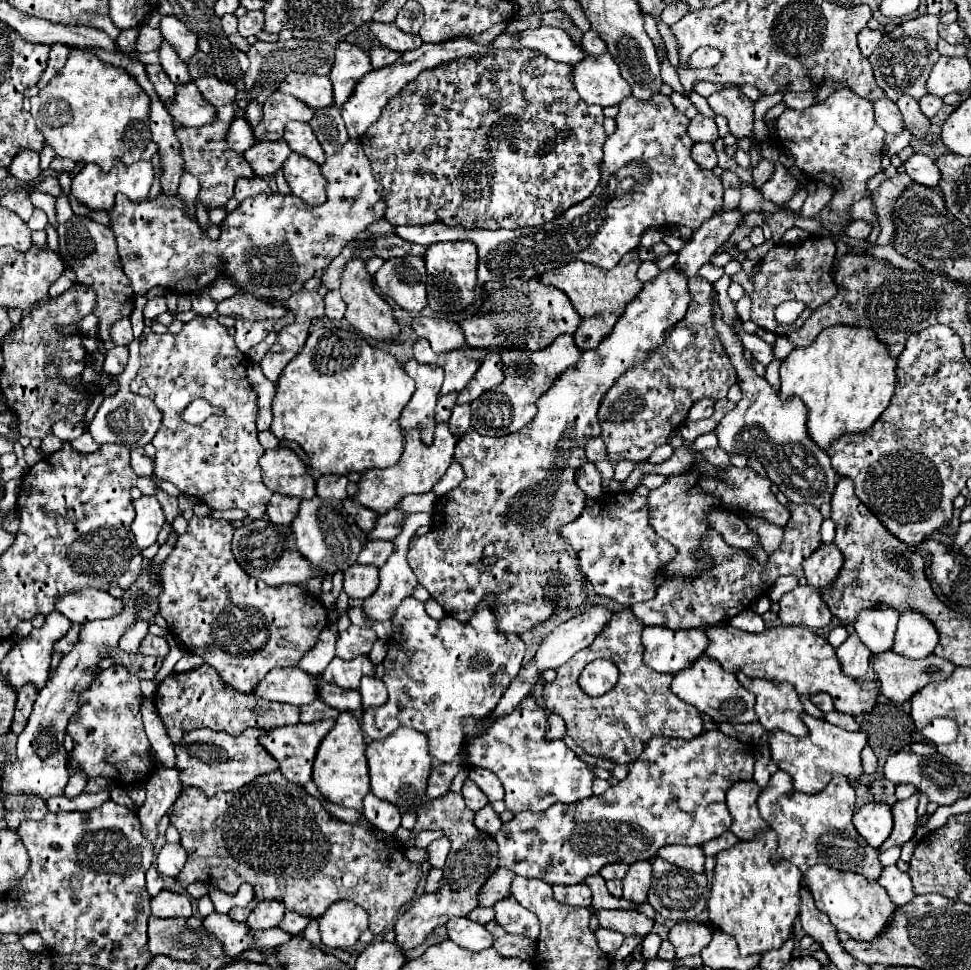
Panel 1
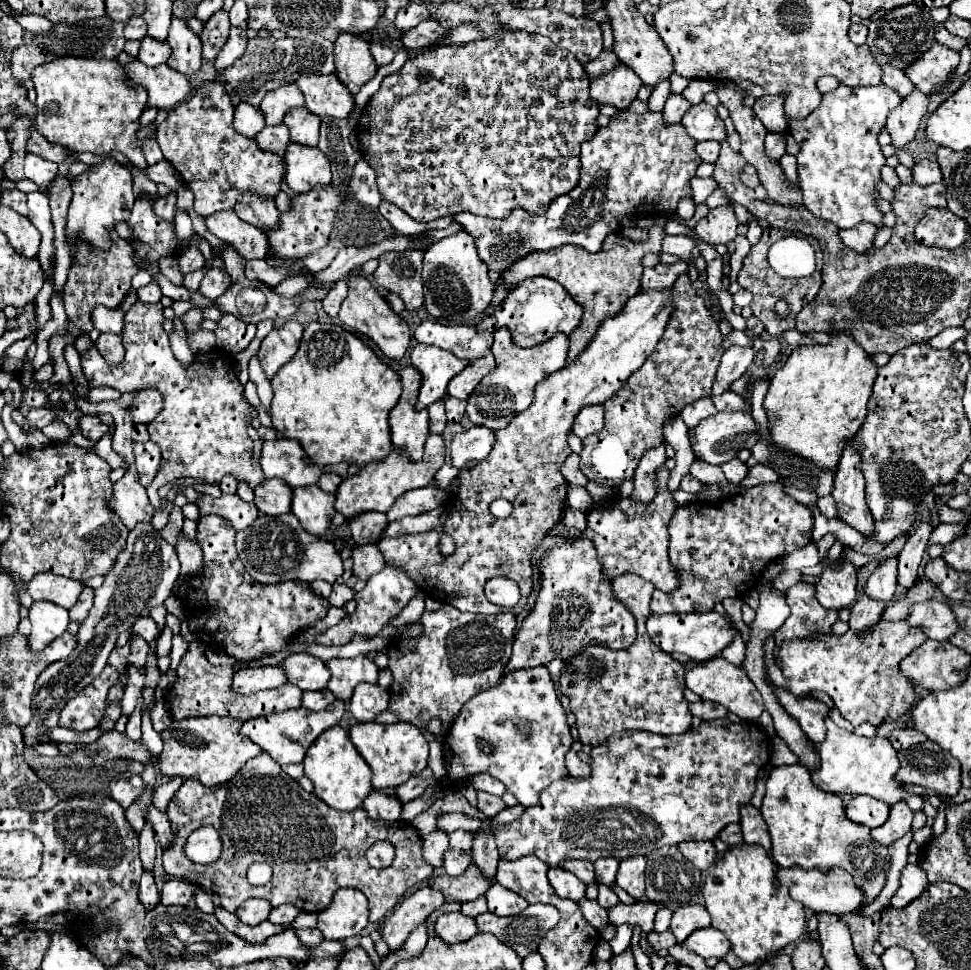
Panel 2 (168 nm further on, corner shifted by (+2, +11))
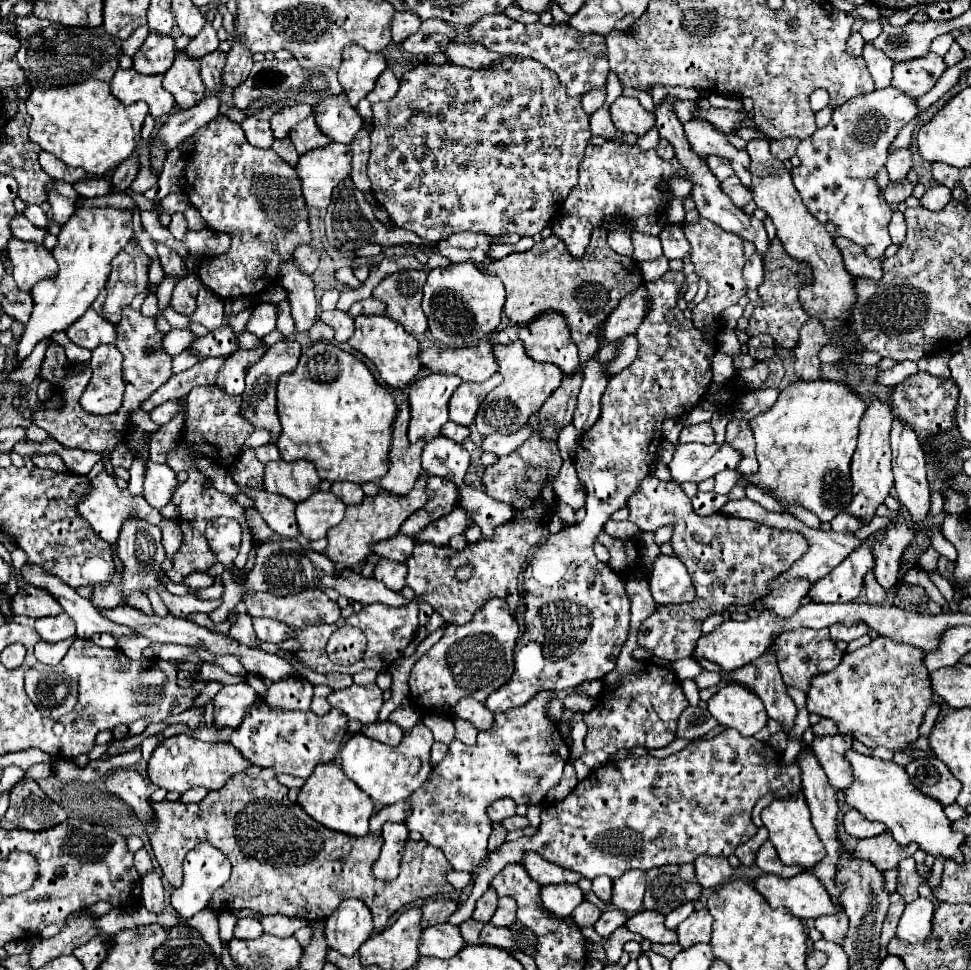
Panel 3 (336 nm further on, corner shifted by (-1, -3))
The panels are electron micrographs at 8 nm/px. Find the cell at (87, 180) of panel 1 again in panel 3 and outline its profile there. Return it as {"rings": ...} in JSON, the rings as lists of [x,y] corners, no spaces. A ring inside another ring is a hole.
{"rings":[[[80,208],[64,224],[58,234],[58,244],[52,250],[60,270],[54,278],[38,282],[30,292],[34,308],[16,348],[18,362],[28,358],[38,342],[50,338],[54,332],[66,330],[90,308],[100,290],[106,286],[112,258],[126,246],[132,236],[132,214],[116,208]]]}

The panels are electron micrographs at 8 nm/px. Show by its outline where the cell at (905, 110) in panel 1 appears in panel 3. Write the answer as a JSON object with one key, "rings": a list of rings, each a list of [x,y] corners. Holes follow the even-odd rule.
{"rings":[[[864,42],[862,58],[868,64],[868,70],[874,78],[874,82],[876,82],[876,88],[888,88],[892,84],[892,66],[894,66],[894,62],[884,52],[874,48],[872,42]]]}

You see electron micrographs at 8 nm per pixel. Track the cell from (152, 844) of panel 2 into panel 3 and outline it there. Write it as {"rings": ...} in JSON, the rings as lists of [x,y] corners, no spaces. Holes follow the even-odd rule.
{"rings":[[[158,872],[146,874],[142,878],[142,904],[154,912],[160,914],[164,910],[164,888],[162,888],[162,880],[158,876]]]}

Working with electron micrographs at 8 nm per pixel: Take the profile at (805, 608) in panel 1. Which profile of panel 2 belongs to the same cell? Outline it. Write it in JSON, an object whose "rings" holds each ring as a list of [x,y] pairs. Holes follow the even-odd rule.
{"rings":[[[799,582],[787,588],[785,600],[791,608],[791,616],[775,634],[777,648],[781,642],[791,638],[807,638],[815,632],[823,632],[823,634],[831,632],[831,624],[837,620],[837,610],[825,610],[817,602],[813,584]]]}

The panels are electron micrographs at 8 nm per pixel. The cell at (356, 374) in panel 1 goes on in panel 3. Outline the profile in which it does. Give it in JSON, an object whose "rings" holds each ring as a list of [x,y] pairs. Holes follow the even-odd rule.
{"rings":[[[316,342],[302,352],[298,366],[278,378],[278,416],[282,434],[278,440],[280,458],[284,462],[308,460],[316,466],[322,480],[330,482],[372,482],[388,472],[388,450],[392,442],[392,422],[396,418],[396,404],[388,388],[380,386],[372,372],[352,354],[340,350],[330,342]]]}

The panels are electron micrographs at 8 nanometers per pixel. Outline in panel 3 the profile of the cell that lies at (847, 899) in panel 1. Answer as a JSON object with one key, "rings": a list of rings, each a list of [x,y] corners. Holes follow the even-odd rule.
{"rings":[[[810,870],[800,872],[792,878],[762,874],[752,884],[756,892],[760,892],[764,900],[770,904],[770,908],[784,906],[800,920],[838,912],[826,888],[820,884],[820,880]]]}

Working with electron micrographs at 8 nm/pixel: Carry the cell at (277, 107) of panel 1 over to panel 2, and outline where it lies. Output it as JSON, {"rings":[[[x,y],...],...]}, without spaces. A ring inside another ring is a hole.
{"rings":[[[285,84],[285,86],[277,88],[277,90],[271,90],[269,94],[265,94],[265,98],[261,102],[265,124],[267,126],[281,124],[287,110],[299,108],[303,104],[305,104],[303,94],[295,84]]]}

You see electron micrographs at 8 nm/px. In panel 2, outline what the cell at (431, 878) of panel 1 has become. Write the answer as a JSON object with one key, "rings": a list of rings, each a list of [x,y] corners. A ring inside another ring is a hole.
{"rings":[[[471,862],[469,870],[465,870],[465,874],[455,876],[455,878],[447,876],[447,874],[433,876],[429,880],[429,886],[443,892],[447,896],[447,902],[463,904],[463,902],[471,902],[471,900],[483,896],[493,882],[495,882],[493,878],[485,878],[485,874],[481,874],[477,870],[477,864]]]}

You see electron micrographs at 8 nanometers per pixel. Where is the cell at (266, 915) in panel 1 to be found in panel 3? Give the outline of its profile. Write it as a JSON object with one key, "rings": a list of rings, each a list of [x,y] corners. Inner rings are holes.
{"rings":[[[242,918],[236,922],[234,938],[256,938],[262,934],[262,924],[256,918]]]}

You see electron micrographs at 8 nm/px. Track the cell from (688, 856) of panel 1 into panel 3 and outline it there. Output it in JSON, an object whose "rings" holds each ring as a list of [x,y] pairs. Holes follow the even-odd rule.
{"rings":[[[698,856],[694,866],[696,866],[696,878],[702,888],[720,886],[734,874],[734,868],[724,856]]]}

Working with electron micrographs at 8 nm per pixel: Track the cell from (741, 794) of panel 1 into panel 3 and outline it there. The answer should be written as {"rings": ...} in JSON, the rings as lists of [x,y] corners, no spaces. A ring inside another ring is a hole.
{"rings":[[[764,842],[762,844],[762,848],[756,854],[756,866],[762,872],[770,872],[770,874],[776,874],[780,878],[792,878],[800,870],[804,870],[800,866],[786,866],[786,864],[782,864],[780,858],[776,856],[776,850],[772,848],[772,842]]]}

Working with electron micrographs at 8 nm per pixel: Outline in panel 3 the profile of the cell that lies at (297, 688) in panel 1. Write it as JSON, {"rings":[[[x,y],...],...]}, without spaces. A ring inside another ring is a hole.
{"rings":[[[232,684],[224,686],[218,696],[214,696],[214,726],[216,728],[236,728],[246,714],[246,708],[258,702],[260,696],[252,692],[252,686]]]}

